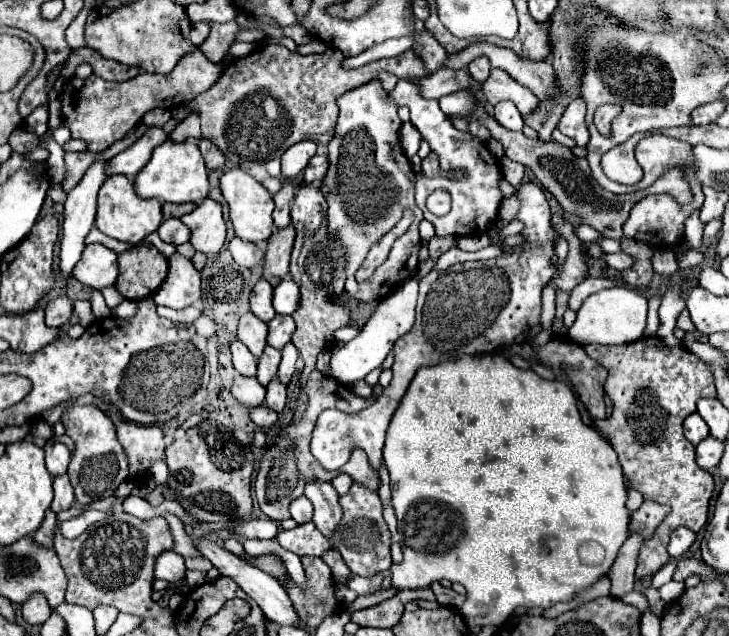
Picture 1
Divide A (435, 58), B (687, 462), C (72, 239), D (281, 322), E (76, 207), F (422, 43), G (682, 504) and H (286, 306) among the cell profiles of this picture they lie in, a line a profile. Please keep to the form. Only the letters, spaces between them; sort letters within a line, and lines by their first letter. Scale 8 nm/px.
A F
B G
C E
D
H

